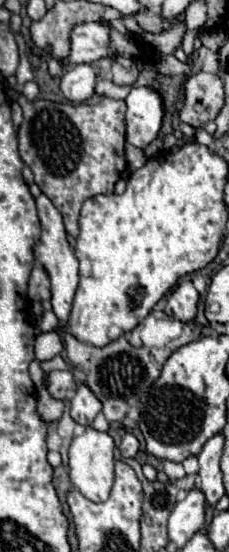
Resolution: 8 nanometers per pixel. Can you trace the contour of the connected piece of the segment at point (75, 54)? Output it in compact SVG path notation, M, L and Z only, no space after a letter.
M99 22L75 24L71 28L71 52L61 60L63 66L91 64L109 54L109 28Z

